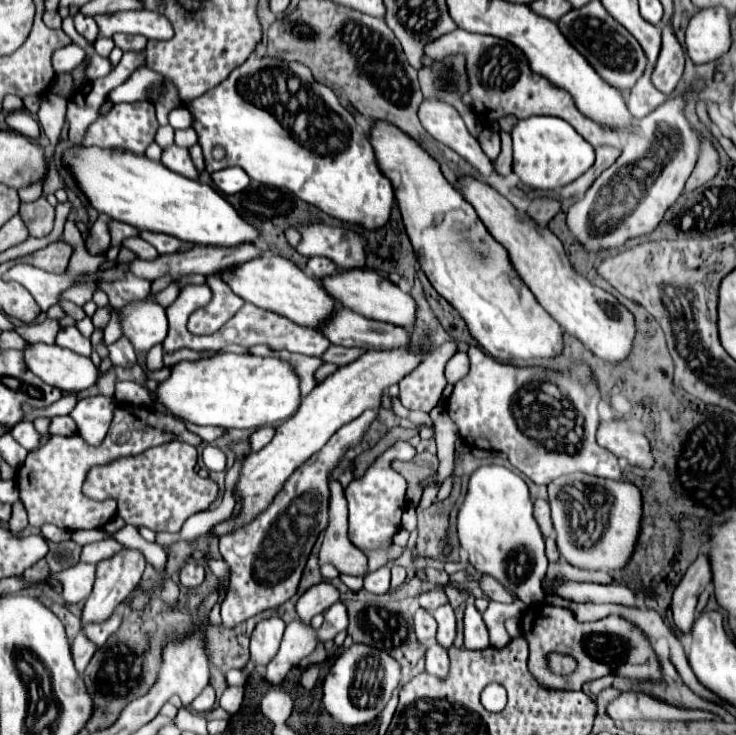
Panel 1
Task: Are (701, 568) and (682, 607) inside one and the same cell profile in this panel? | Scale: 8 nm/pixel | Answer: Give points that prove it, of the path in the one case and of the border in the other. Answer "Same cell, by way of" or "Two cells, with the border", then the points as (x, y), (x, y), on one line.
Same cell, by way of (679, 602)

